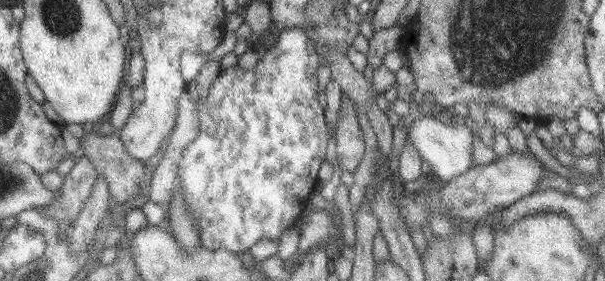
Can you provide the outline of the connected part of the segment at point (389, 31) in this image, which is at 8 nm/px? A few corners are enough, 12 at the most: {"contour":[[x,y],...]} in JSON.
{"contour":[[395,24],[373,31],[366,66],[382,65],[382,58],[400,45],[405,28]]}

